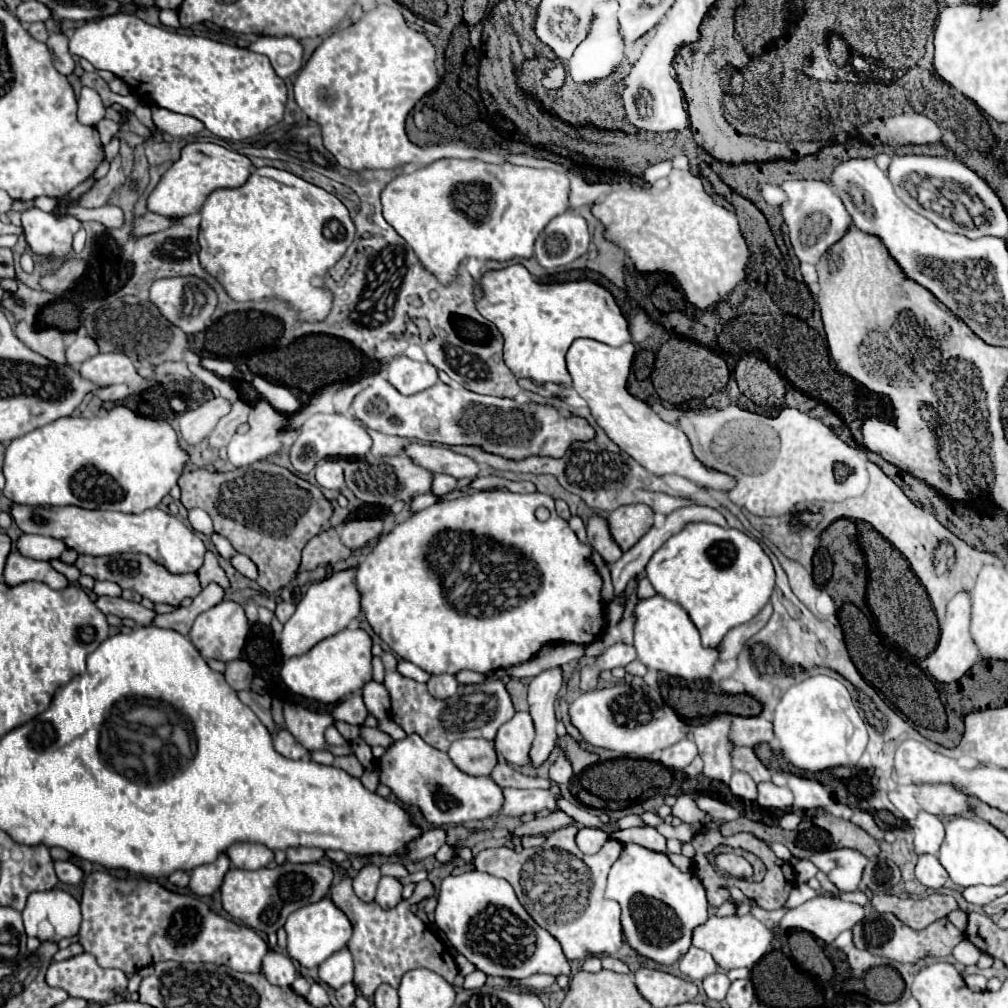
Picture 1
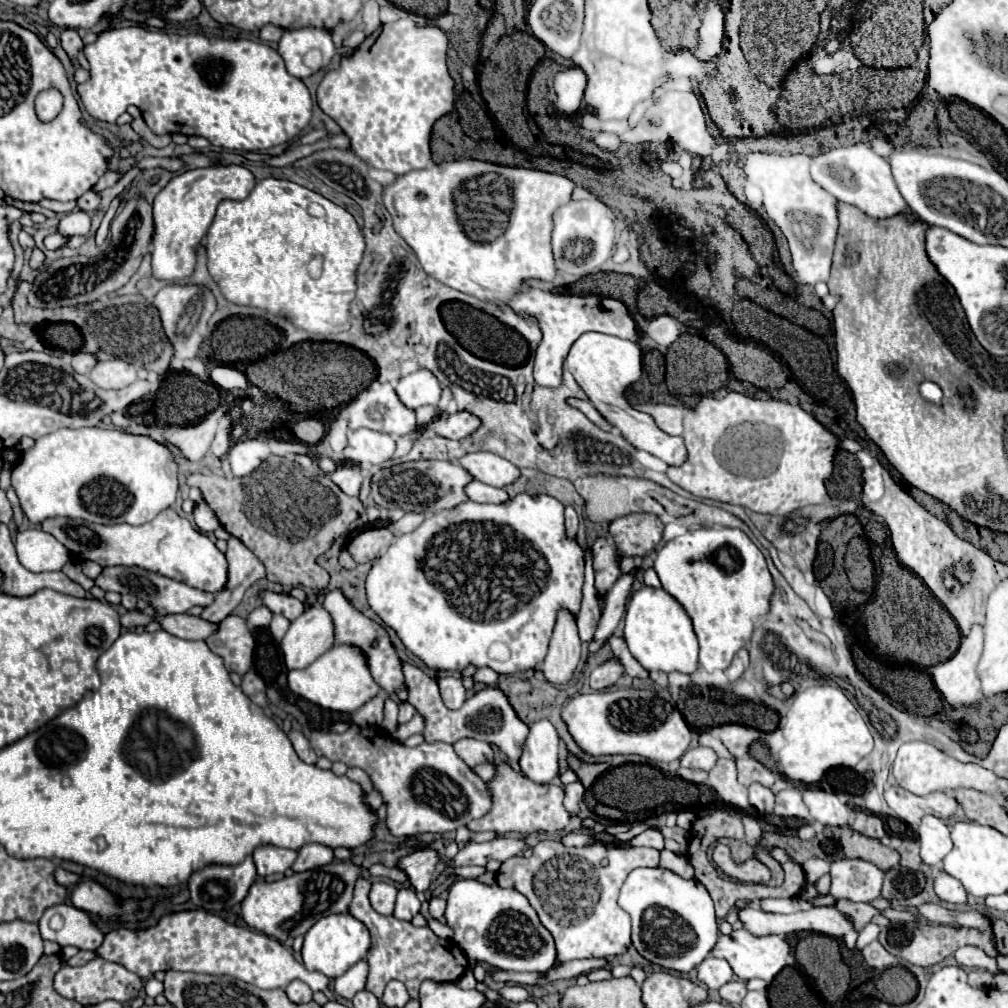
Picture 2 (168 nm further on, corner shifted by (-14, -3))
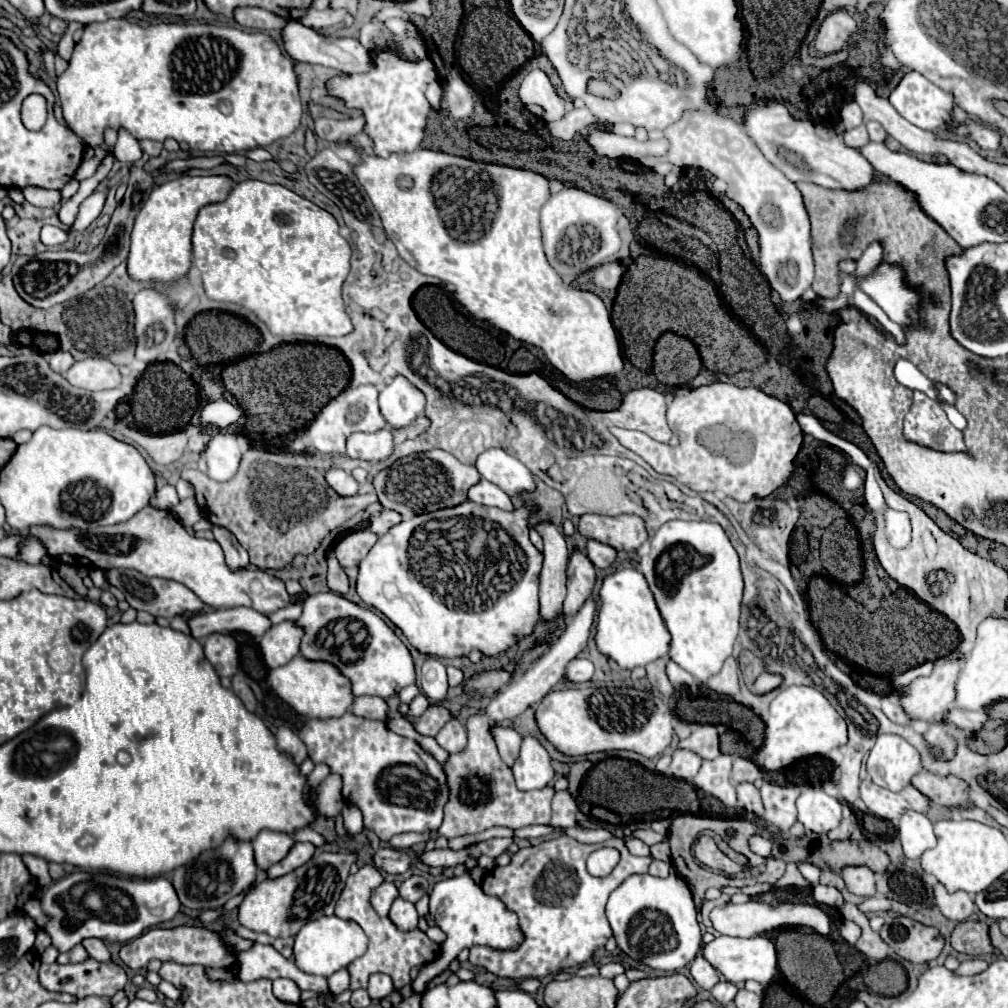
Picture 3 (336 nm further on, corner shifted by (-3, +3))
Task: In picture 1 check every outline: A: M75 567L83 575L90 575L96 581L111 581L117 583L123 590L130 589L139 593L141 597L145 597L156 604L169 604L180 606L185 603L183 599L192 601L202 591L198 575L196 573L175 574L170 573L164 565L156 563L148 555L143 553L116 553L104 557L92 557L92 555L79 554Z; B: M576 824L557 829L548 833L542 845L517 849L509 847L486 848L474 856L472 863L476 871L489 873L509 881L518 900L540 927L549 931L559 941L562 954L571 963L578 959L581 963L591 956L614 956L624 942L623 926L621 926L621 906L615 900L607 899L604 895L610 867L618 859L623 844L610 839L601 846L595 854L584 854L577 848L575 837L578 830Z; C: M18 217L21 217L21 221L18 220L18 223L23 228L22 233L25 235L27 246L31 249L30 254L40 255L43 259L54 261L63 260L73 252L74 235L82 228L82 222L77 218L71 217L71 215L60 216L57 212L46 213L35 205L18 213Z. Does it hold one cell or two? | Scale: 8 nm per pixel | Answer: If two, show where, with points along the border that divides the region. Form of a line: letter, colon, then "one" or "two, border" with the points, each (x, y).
A: one
B: one
C: one

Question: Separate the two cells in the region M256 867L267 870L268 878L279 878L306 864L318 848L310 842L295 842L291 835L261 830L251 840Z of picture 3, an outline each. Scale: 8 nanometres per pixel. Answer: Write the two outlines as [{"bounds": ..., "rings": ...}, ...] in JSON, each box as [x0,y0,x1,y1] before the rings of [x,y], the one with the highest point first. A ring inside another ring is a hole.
[{"bounds":[251,830,295,870],"rings":[[[261,830],[256,838],[251,840],[251,844],[256,867],[259,870],[267,870],[272,864],[280,862],[288,854],[295,841],[291,835],[282,832]]]},{"bounds":[267,842,318,878],"rings":[[[295,842],[292,849],[288,851],[288,854],[280,862],[272,864],[267,869],[267,877],[279,878],[279,876],[289,874],[289,872],[306,864],[308,860],[313,858],[316,852],[318,852],[318,848],[315,848],[314,844],[310,842]]]}]

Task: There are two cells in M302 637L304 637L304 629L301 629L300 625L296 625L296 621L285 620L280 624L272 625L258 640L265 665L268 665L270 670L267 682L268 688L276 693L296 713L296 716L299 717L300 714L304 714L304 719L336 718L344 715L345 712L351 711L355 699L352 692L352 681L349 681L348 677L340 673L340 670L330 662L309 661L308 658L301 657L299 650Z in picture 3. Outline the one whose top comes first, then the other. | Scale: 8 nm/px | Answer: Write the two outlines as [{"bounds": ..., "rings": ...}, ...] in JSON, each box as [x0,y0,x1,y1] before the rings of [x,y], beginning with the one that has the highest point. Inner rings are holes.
[{"bounds":[258,620,304,669],"rings":[[[285,620],[268,628],[258,640],[268,669],[284,666],[292,658],[299,656],[302,637],[304,637],[304,629],[296,625],[296,621]]]},{"bounds":[267,655,355,719],"rings":[[[301,655],[292,658],[284,666],[271,669],[267,686],[296,713],[296,716],[299,717],[300,714],[304,714],[304,719],[327,719],[342,716],[345,712],[351,711],[355,699],[352,692],[352,681],[340,673],[336,666],[325,661],[309,661],[308,658],[303,658]]]}]

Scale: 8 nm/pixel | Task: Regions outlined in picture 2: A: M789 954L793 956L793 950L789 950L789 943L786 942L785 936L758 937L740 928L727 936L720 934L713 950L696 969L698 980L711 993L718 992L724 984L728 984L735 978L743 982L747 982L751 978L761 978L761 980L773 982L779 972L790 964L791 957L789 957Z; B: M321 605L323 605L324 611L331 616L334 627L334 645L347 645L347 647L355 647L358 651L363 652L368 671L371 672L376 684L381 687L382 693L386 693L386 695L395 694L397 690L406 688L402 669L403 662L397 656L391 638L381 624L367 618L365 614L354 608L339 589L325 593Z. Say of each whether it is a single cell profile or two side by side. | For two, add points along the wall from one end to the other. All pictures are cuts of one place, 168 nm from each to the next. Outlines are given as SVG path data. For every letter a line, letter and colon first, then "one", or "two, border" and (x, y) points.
A: two, border (710, 953), (724, 959), (735, 977)
B: one

